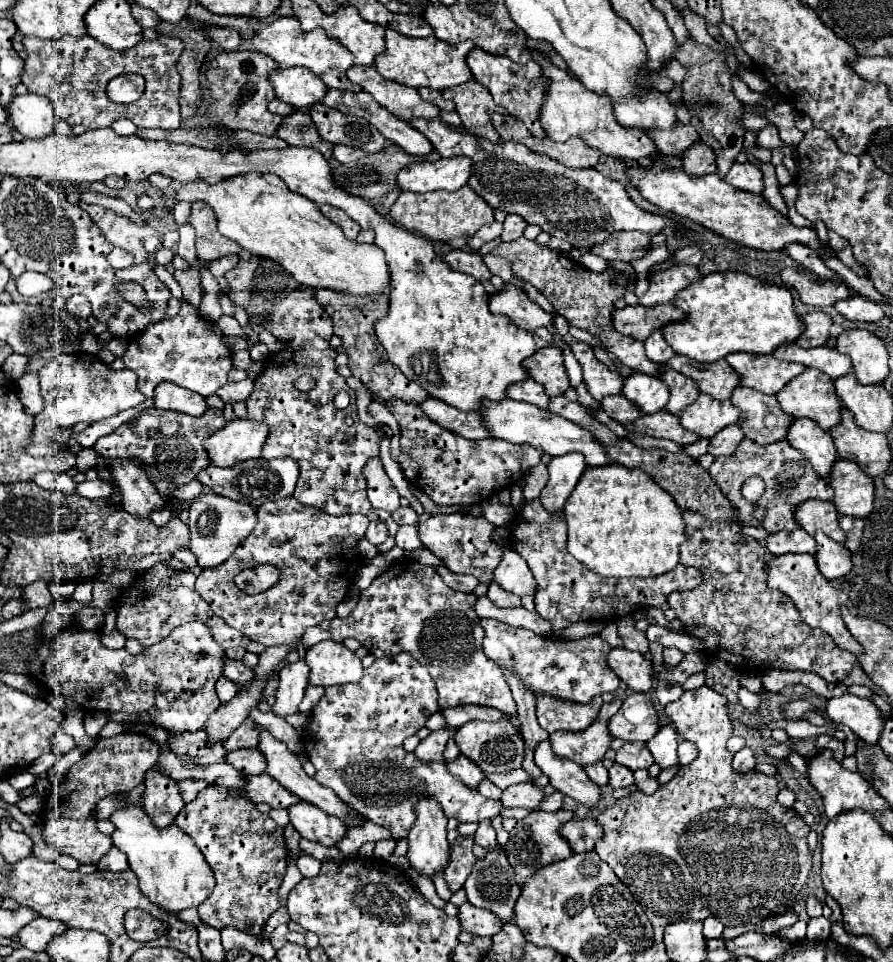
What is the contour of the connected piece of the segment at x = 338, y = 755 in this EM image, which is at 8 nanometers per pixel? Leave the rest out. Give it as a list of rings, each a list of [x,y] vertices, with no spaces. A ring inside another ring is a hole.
[[[406,652],[394,654],[390,658],[376,660],[370,668],[366,668],[366,680],[356,684],[342,684],[342,686],[330,686],[326,688],[322,700],[314,706],[310,722],[304,730],[306,742],[312,750],[308,750],[308,756],[314,760],[316,768],[316,780],[322,786],[332,788],[338,798],[342,798],[350,808],[358,810],[362,816],[366,816],[370,822],[386,828],[392,832],[394,838],[406,838],[412,824],[416,822],[416,810],[414,804],[422,798],[436,798],[442,806],[444,816],[456,818],[458,822],[482,822],[488,818],[494,818],[500,814],[502,802],[488,800],[476,790],[470,790],[466,784],[462,784],[460,778],[454,778],[446,762],[422,762],[412,752],[406,752],[402,742],[416,734],[428,720],[430,714],[438,710],[438,694],[434,680],[430,678],[428,670],[424,666],[418,666],[414,658]]]

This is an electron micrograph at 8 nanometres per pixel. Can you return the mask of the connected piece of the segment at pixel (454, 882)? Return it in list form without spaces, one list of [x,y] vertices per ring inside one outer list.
[[[460,836],[450,844],[450,848],[452,848],[450,850],[450,862],[448,862],[444,878],[446,878],[448,888],[452,892],[462,888],[462,882],[466,882],[470,868],[474,866],[476,856],[472,854],[472,844],[474,844],[472,836]]]

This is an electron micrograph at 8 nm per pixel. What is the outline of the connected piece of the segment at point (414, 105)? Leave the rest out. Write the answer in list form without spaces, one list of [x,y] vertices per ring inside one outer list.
[[[352,66],[348,70],[348,78],[354,84],[360,84],[362,90],[368,92],[382,108],[386,108],[390,114],[404,122],[410,122],[414,118],[440,118],[440,108],[422,100],[418,90],[384,80],[374,66]]]

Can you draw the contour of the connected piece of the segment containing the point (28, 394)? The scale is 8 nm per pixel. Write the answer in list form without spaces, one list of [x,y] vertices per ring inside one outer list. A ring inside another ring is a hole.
[[[24,374],[18,380],[18,394],[24,410],[36,416],[44,408],[44,400],[40,396],[40,386],[36,384],[36,374]]]

